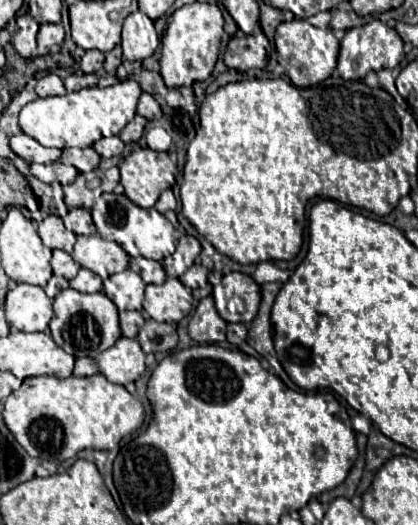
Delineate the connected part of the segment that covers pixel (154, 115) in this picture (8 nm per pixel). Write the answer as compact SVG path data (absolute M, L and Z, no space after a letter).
M143 93L139 97L137 113L143 115L145 119L149 119L149 121L159 121L161 119L161 107L159 107L159 103L149 93Z

